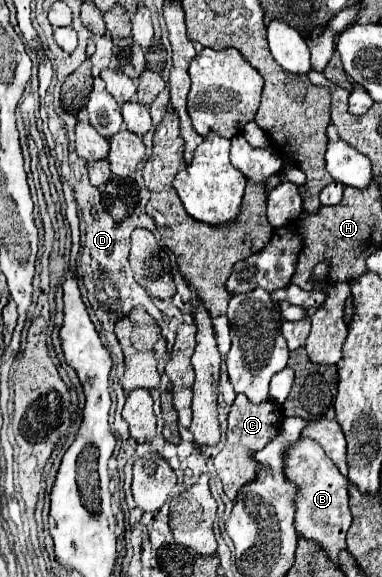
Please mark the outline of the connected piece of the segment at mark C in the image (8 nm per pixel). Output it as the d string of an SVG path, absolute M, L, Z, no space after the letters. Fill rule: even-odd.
M238 394L232 408L230 408L230 416L228 416L228 432L226 432L226 444L224 448L218 452L218 456L214 458L214 468L218 478L222 480L224 492L230 500L236 498L238 490L242 488L242 484L248 484L250 480L256 478L260 464L252 458L252 454L256 450L262 450L262 446L274 436L274 432L278 430L280 424L280 410L274 406L274 402L262 402L262 404L250 404L246 396Z

